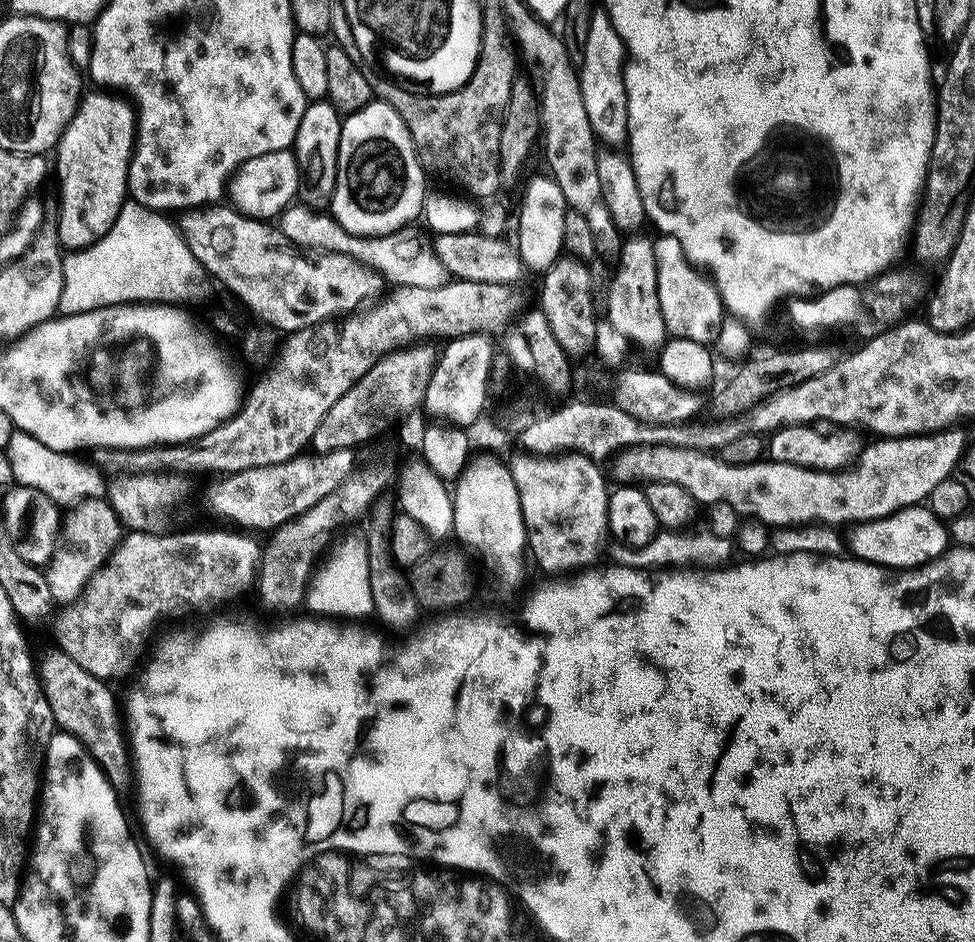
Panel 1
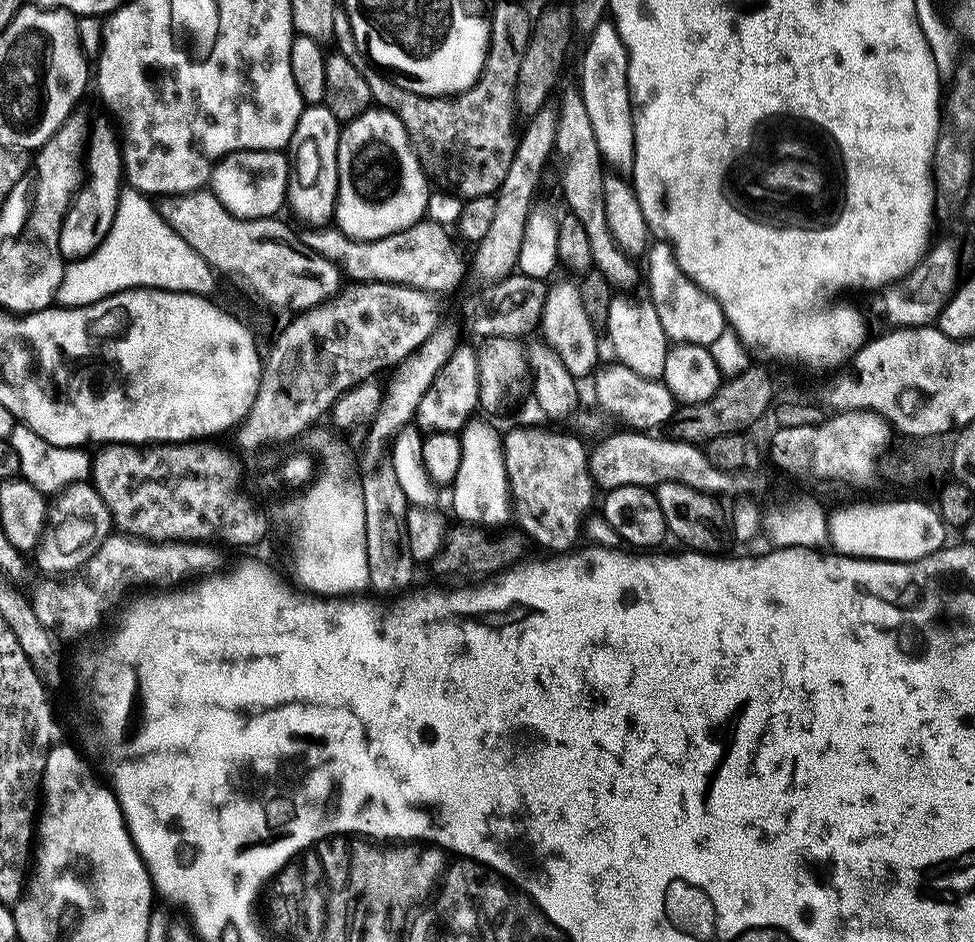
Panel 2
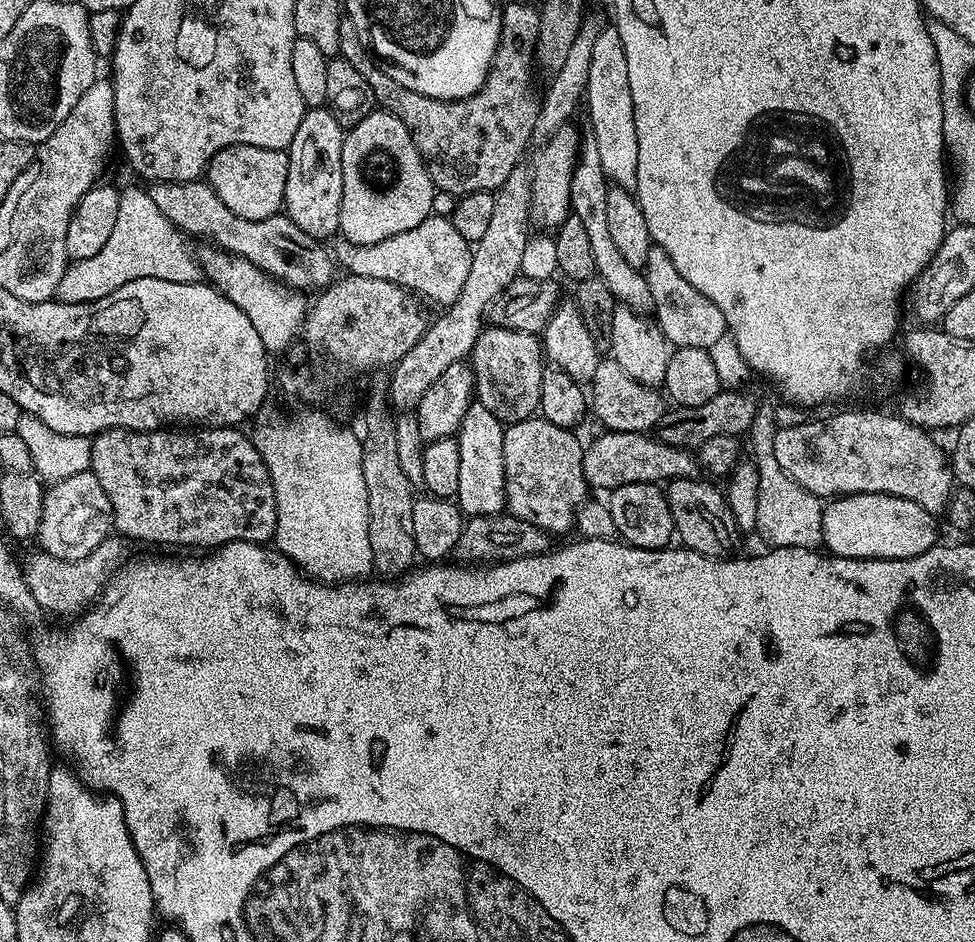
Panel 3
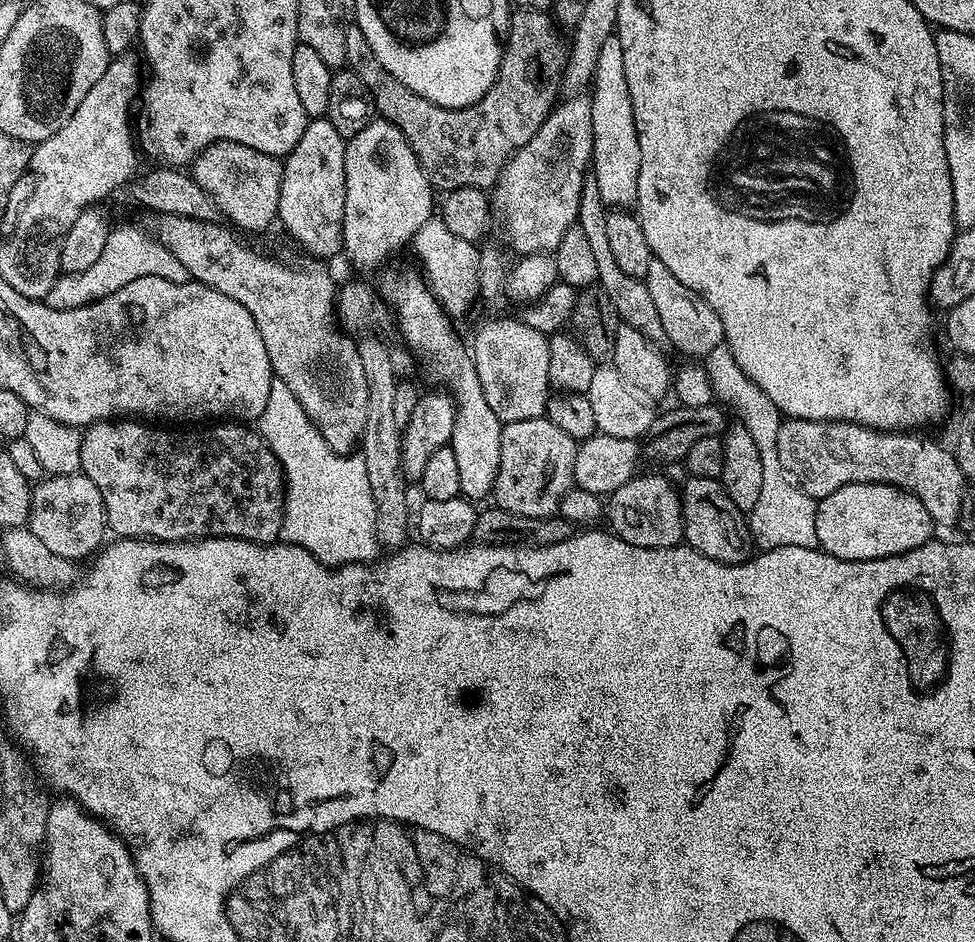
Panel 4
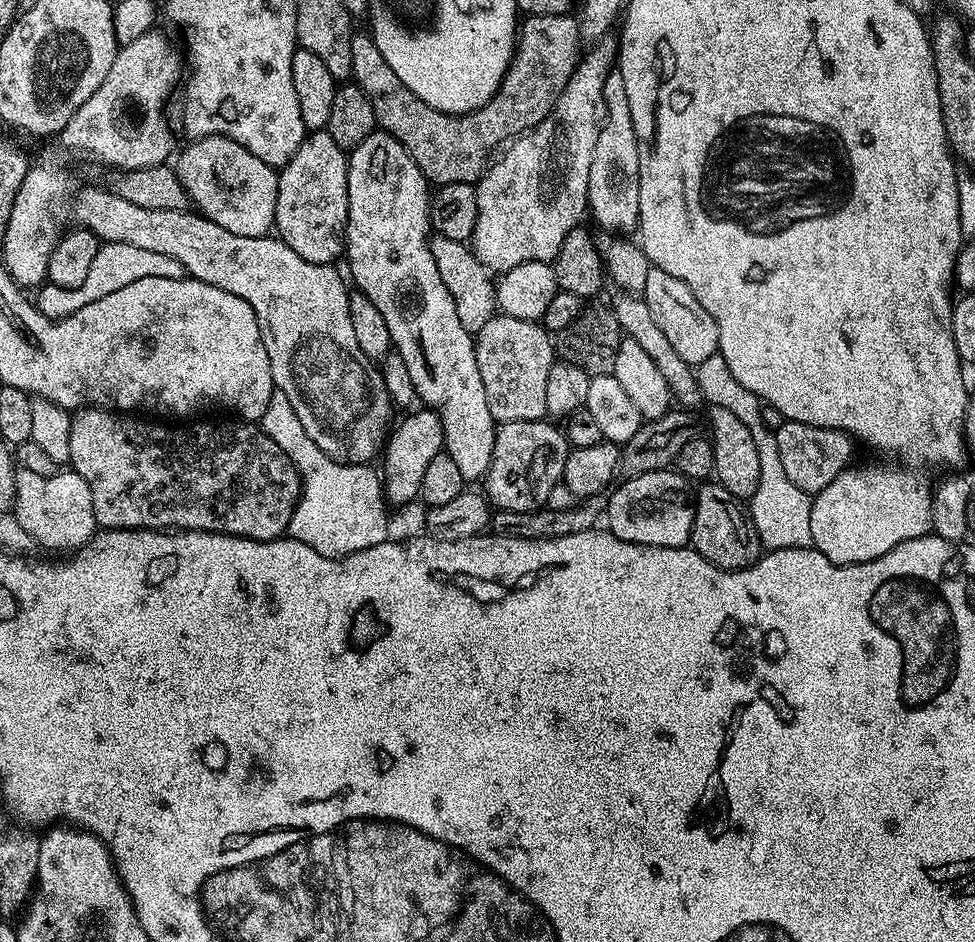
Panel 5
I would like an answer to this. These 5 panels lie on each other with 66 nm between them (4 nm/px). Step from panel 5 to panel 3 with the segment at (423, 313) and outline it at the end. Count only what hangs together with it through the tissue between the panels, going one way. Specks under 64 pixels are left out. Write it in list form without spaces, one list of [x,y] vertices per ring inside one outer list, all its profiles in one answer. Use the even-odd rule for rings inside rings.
[[[377,110],[347,129],[342,142],[342,210],[340,232],[349,244],[377,244],[388,236],[402,234],[433,215],[434,185],[406,126],[389,112]],[[473,402],[466,410],[464,421],[458,433],[460,441],[460,463],[458,490],[454,497],[465,517],[494,516],[505,511],[504,503],[504,441],[505,425],[478,402]]]

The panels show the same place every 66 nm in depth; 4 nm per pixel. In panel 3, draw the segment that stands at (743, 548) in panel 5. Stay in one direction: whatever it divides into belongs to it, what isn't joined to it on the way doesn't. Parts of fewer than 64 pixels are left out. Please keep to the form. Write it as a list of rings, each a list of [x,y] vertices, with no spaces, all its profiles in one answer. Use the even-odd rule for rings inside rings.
[[[685,478],[683,480],[669,480],[666,484],[666,495],[672,521],[676,527],[675,535],[679,543],[692,552],[703,556],[724,558],[736,544],[738,529],[734,514],[727,504],[725,493],[714,485],[707,484],[701,478]]]

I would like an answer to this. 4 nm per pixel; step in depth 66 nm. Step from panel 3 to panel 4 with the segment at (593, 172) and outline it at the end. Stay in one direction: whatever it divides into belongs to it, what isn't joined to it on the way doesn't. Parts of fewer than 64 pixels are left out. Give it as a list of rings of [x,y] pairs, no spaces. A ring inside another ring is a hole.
[[[594,178],[585,179],[582,186],[582,196],[578,202],[576,223],[580,224],[583,232],[586,233],[586,238],[598,265],[598,284],[613,302],[617,314],[627,327],[638,330],[638,334],[645,336],[654,345],[667,345],[666,330],[662,330],[662,317],[658,314],[657,308],[654,307],[654,298],[650,298],[647,283],[641,277],[625,274],[619,268],[618,262],[614,259],[614,254],[610,251],[610,242],[606,235],[608,214],[609,209],[602,202],[602,194],[598,194],[598,182]]]

